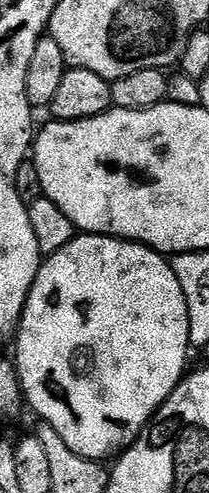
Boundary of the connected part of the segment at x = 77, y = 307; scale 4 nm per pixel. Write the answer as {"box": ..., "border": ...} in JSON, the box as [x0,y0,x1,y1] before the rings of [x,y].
{"box":[16,232,192,460],"border":[[[82,232],[64,248],[60,248],[60,252],[49,255],[38,267],[38,275],[30,289],[22,318],[18,322],[17,342],[16,369],[18,380],[22,383],[25,405],[29,409],[31,406],[42,417],[41,421],[45,425],[56,428],[56,432],[60,432],[60,440],[64,440],[64,444],[68,444],[72,452],[95,460],[107,460],[106,458],[110,457],[113,459],[137,443],[139,436],[144,433],[147,426],[151,425],[154,415],[169,400],[170,394],[187,373],[186,357],[192,353],[192,347],[184,288],[180,288],[180,280],[176,280],[176,272],[171,268],[169,261],[152,247],[144,246],[141,242],[128,242],[125,238]]]}

